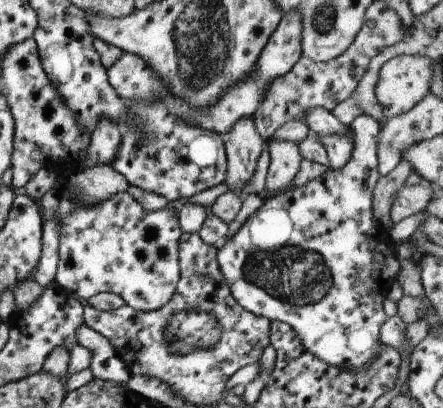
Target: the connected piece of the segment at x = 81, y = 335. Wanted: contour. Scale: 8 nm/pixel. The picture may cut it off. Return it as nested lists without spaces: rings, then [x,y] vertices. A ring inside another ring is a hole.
[[[83,322],[77,327],[75,338],[79,345],[92,352],[89,368],[95,379],[128,384],[131,372],[105,336]]]

